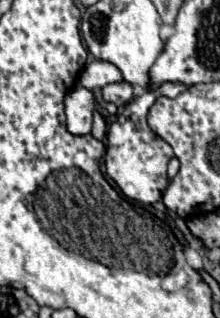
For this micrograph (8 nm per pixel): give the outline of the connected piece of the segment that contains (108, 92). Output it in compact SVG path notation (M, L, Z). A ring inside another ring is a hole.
M122 81L116 85L106 85L102 89L102 97L104 97L104 101L114 103L116 107L124 107L134 99L134 91L132 91L132 85L124 85L124 81Z

